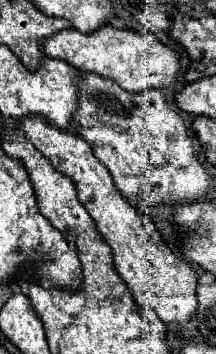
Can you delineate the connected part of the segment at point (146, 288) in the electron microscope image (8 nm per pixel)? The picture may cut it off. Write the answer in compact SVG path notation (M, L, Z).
M39 115L23 119L23 123L19 123L17 127L31 141L31 145L35 145L35 149L39 149L41 155L45 155L51 161L51 165L59 173L63 173L75 183L77 199L93 217L103 241L111 247L115 271L127 283L137 303L153 307L163 323L185 325L197 309L195 269L189 267L187 261L179 259L171 251L171 247L161 239L159 233L149 235L145 231L137 211L123 199L123 195L111 179L111 173L95 159L85 139L79 135L71 135L69 131L55 131L55 127L47 127L47 123L39 119Z

